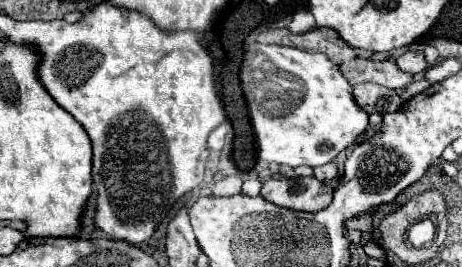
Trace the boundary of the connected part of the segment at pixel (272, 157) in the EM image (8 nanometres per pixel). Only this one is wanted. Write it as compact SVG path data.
M253 43L245 49L241 63L241 83L247 99L251 123L257 135L259 157L267 163L283 163L289 167L299 165L325 165L333 161L343 149L353 145L369 127L369 115L353 99L353 87L345 81L339 67L321 53L307 53L293 47Z

